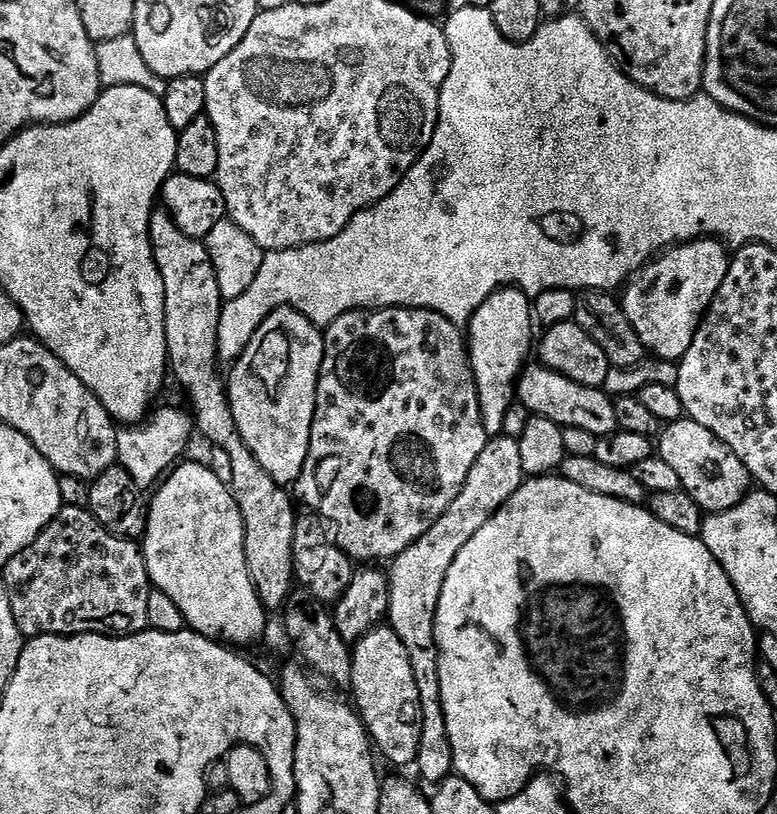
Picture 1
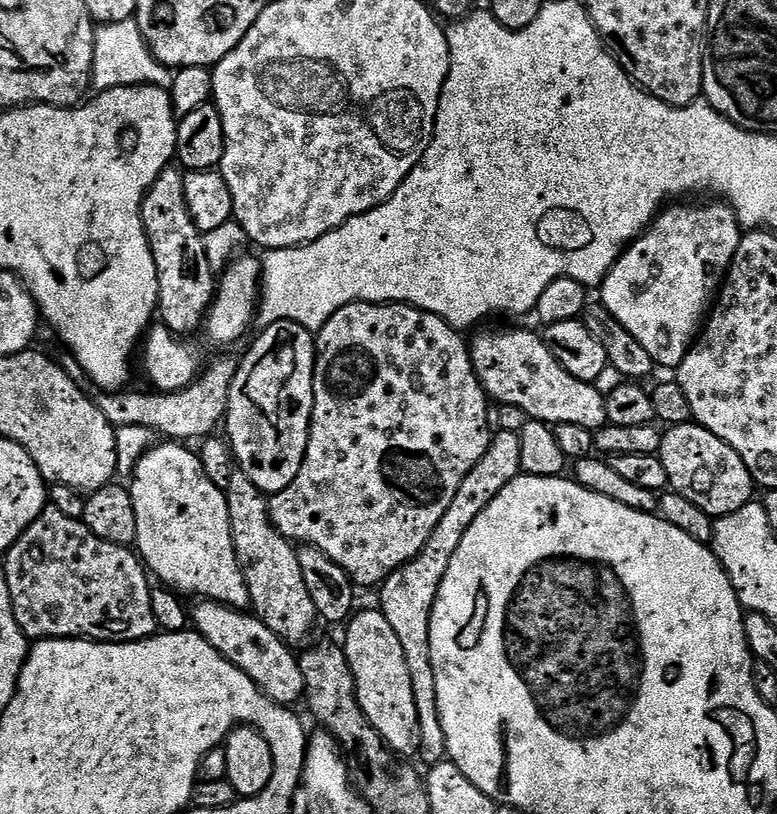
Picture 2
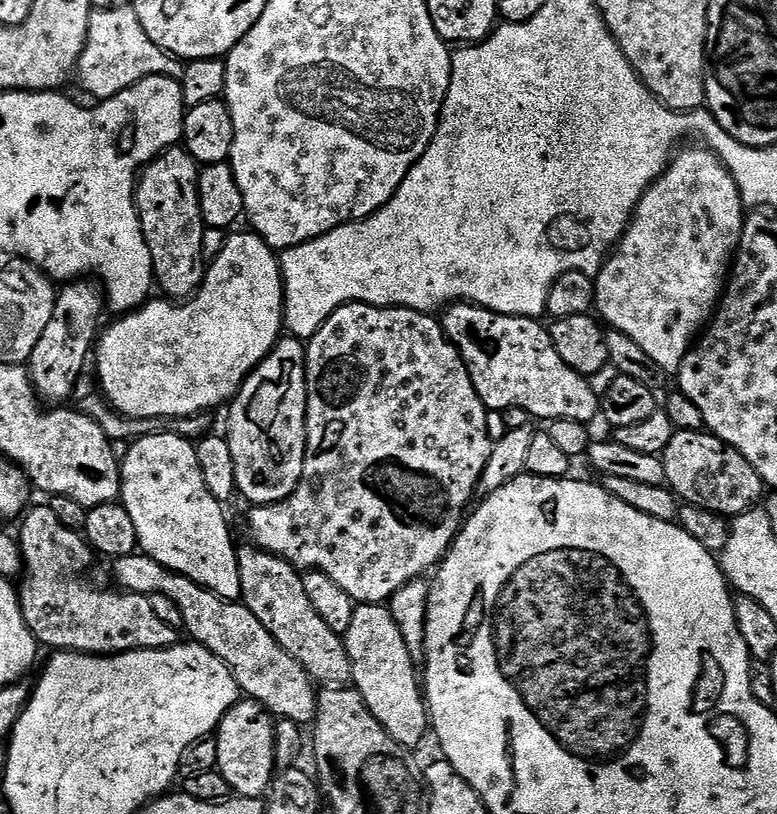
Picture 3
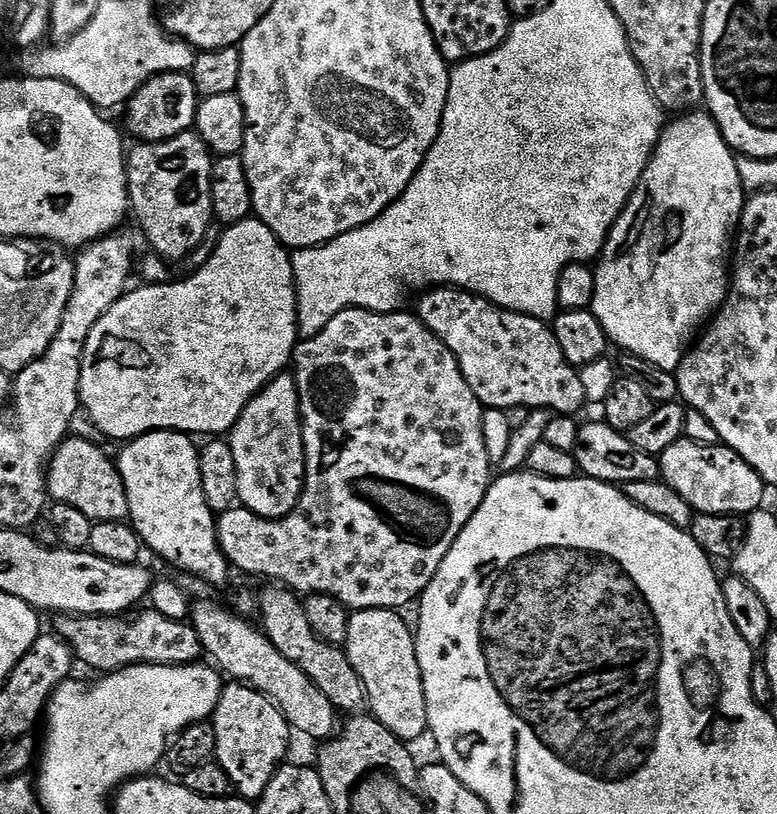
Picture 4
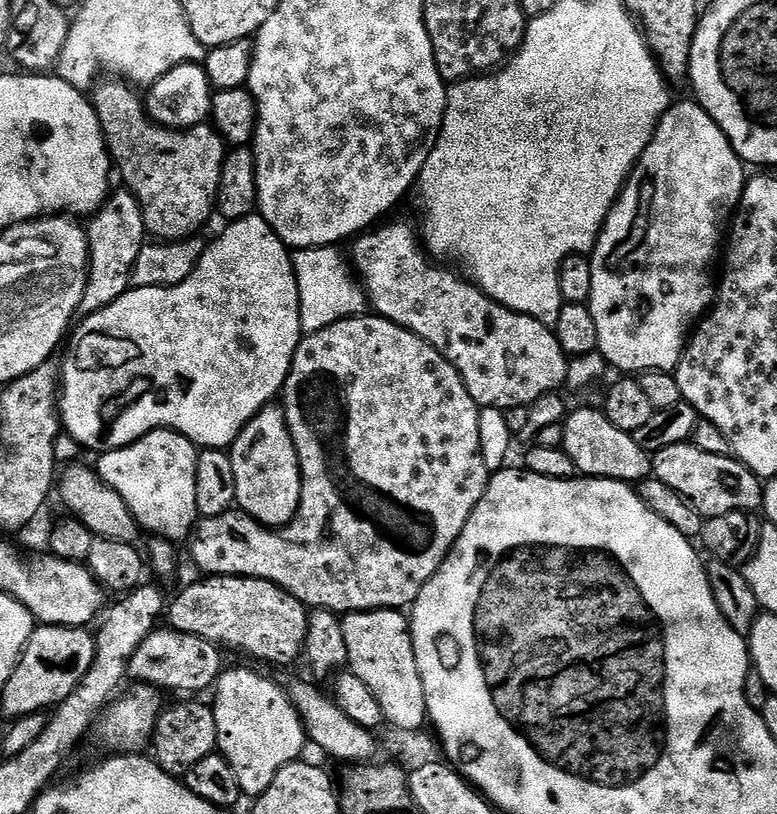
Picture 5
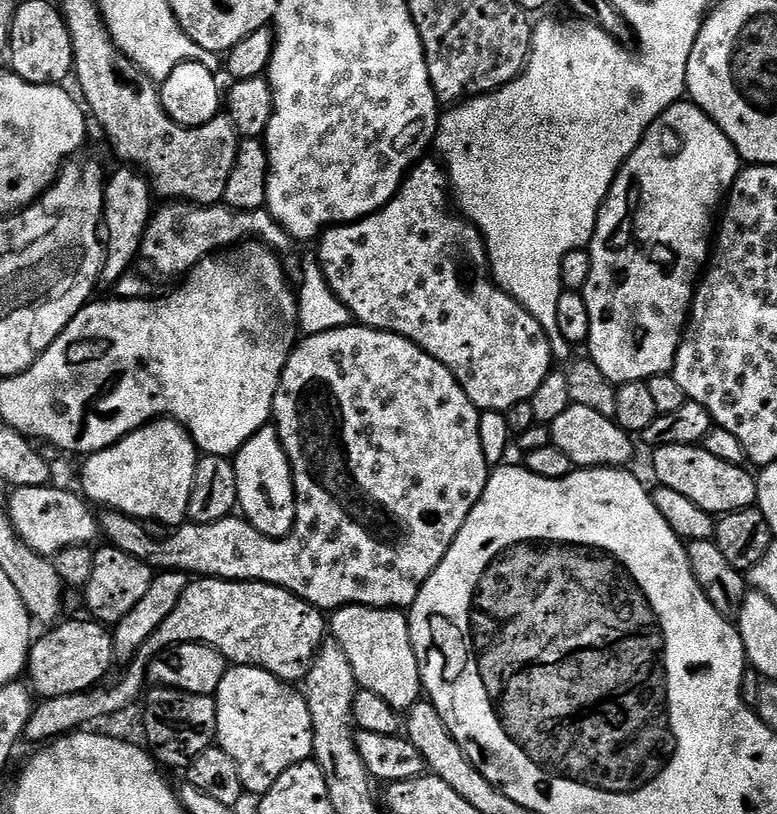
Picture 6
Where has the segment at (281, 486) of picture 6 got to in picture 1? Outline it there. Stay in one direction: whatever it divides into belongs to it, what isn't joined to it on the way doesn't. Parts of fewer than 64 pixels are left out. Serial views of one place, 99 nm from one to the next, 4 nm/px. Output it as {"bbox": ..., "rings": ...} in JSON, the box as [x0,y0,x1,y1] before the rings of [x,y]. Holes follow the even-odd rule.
{"bbox":[226,307,323,486],"rings":[[[290,307],[279,308],[271,312],[261,324],[255,325],[250,346],[246,346],[240,359],[231,365],[232,377],[229,375],[226,380],[228,401],[234,410],[234,422],[238,422],[238,430],[246,446],[250,446],[262,470],[266,470],[266,474],[274,482],[285,486],[295,485],[308,457],[310,430],[316,409],[316,391],[323,361],[323,331],[301,312],[295,312]]]}

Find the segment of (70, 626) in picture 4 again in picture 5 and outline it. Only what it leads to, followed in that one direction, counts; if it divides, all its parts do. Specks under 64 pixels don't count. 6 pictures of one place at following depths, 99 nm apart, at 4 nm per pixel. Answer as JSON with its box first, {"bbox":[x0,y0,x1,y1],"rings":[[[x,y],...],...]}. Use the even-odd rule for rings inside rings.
{"bbox":[128,626,222,694],"rings":[[[167,626],[157,627],[156,631],[138,646],[134,658],[130,658],[128,675],[133,681],[141,685],[168,692],[184,692],[180,694],[200,694],[213,687],[220,679],[222,665],[220,665],[221,649],[201,636],[173,632]]]}

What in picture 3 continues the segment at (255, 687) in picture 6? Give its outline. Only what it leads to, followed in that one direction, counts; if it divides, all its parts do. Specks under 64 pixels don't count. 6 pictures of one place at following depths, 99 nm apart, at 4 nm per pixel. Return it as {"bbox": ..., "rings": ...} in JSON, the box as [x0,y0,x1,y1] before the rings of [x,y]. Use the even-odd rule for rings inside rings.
{"bbox":[214,699,276,798],"rings":[[[241,699],[225,714],[220,727],[214,733],[218,742],[217,769],[230,782],[233,793],[240,798],[260,798],[271,789],[276,767],[276,724],[268,709],[262,707],[254,700]]]}

